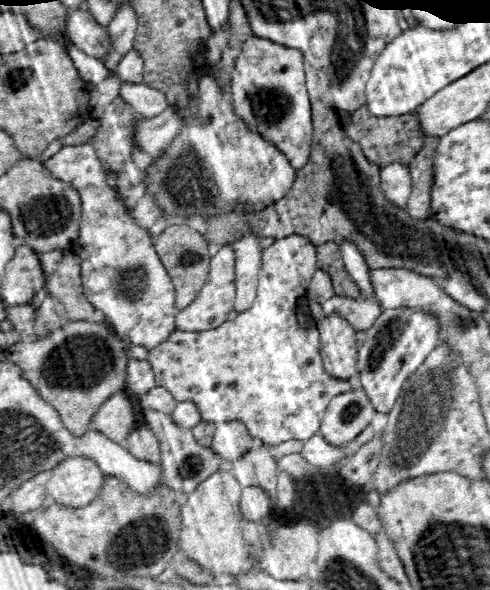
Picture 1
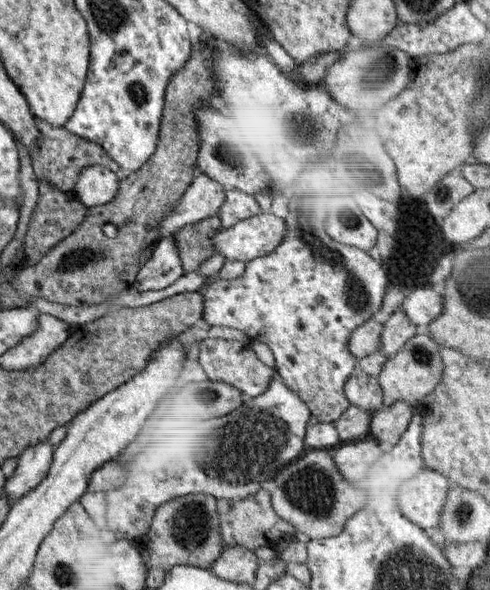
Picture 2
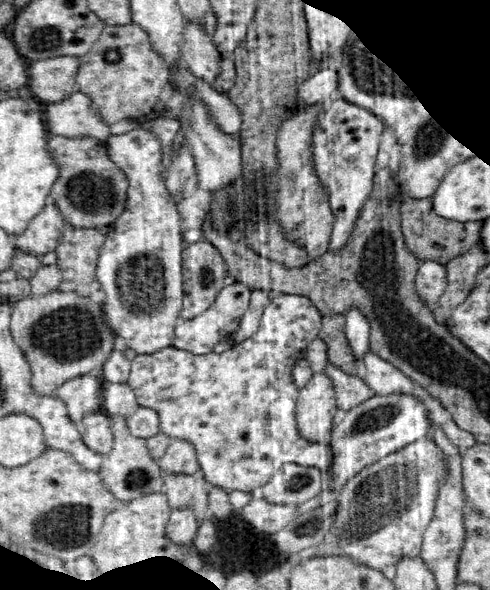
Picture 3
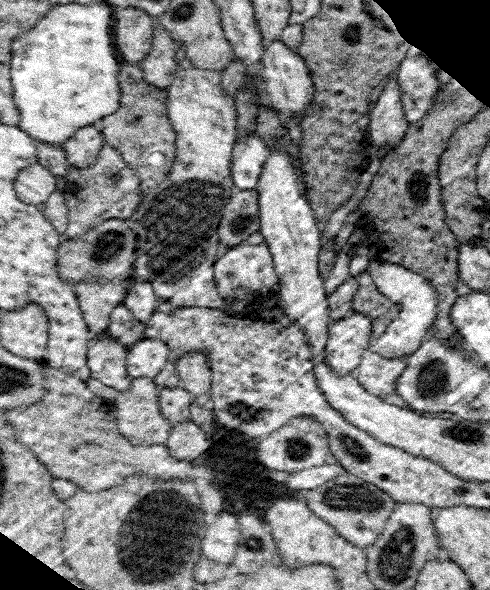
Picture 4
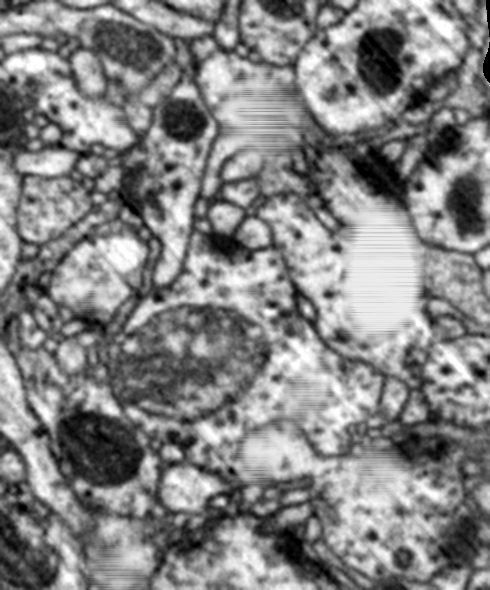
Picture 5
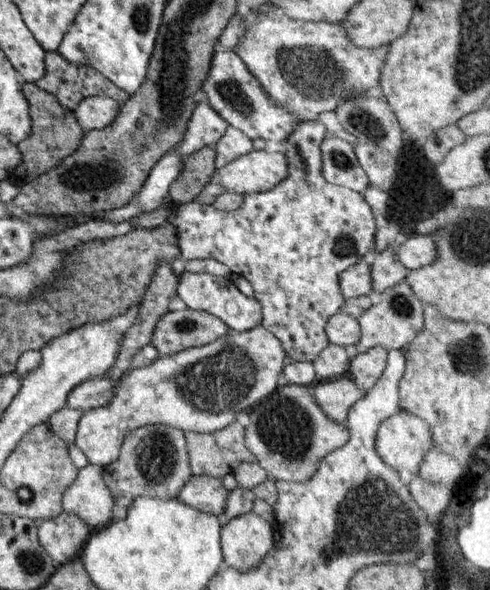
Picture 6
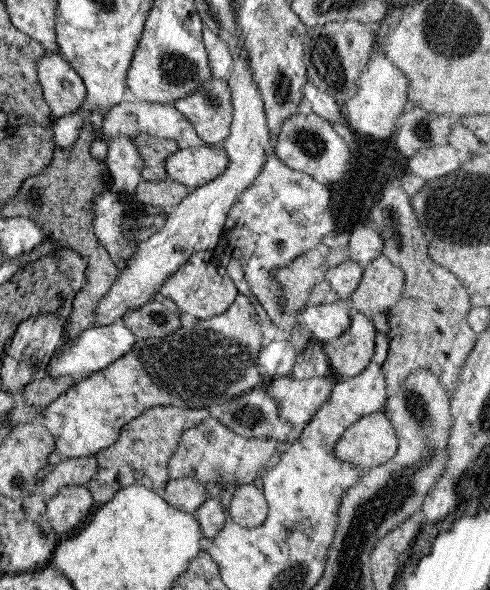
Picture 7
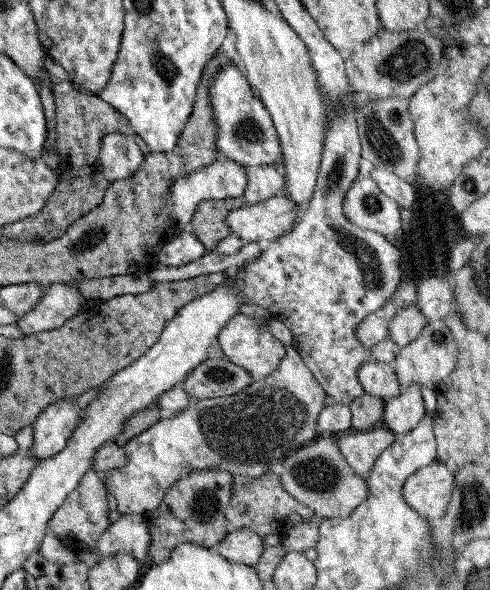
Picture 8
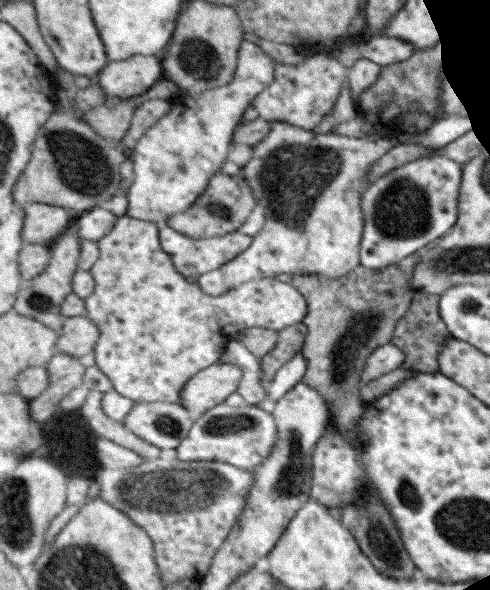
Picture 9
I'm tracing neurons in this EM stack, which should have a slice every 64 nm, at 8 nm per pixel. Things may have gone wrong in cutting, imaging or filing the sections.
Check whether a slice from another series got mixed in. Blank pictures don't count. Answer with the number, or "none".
5

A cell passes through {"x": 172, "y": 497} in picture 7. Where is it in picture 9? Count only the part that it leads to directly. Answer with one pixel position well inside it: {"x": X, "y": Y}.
{"x": 128, "y": 77}

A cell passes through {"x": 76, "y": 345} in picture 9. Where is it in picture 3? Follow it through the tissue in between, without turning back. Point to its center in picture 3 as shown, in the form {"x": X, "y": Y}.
{"x": 179, "y": 457}

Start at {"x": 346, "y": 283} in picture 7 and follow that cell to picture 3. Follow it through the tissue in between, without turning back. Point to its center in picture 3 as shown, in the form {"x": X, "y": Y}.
{"x": 191, "y": 491}

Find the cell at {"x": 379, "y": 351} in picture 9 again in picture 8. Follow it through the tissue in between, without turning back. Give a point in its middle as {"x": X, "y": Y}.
{"x": 118, "y": 156}

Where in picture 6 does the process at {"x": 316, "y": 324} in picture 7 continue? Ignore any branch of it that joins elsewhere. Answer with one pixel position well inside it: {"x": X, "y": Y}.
{"x": 341, "y": 330}

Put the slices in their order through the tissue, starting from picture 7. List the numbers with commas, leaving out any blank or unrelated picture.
7, 4, 8, 2, 6, 3, 1, 9

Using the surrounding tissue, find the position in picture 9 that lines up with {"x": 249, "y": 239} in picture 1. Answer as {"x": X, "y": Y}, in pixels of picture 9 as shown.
{"x": 272, "y": 255}

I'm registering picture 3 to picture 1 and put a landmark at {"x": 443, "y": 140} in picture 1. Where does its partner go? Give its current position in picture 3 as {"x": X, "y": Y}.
{"x": 485, "y": 262}

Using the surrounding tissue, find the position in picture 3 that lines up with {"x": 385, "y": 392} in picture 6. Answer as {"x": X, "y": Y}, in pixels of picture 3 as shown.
{"x": 67, "y": 434}

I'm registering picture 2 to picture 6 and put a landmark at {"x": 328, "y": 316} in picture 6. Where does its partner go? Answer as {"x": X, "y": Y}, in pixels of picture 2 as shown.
{"x": 349, "y": 375}

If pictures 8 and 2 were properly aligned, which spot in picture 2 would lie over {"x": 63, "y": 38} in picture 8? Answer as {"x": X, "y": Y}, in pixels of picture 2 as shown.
{"x": 31, "y": 67}

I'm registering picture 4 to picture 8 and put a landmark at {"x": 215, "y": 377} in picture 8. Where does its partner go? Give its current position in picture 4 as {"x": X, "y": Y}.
{"x": 238, "y": 225}

